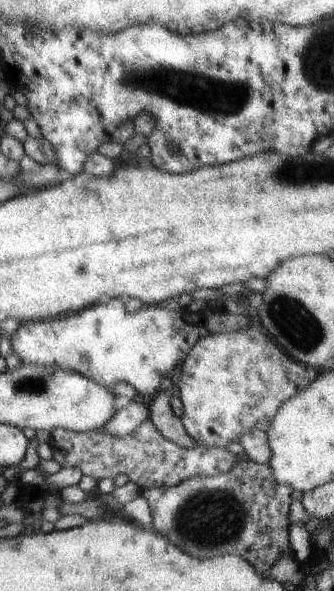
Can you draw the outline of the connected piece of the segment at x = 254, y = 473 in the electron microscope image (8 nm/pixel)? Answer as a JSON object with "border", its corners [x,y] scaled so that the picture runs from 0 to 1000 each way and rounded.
{"border":[[[728,775],[683,800],[641,807],[578,807],[524,822],[437,827],[425,831],[422,839],[449,856],[455,893],[467,902],[491,902],[497,909],[509,909],[509,915],[521,915],[557,936],[575,936],[581,942],[611,942],[611,946],[629,946],[641,939],[713,936],[772,970],[784,970],[784,966],[802,966],[838,939],[850,936],[877,939],[862,915],[862,868],[874,854],[874,832],[868,821],[832,821],[820,814],[820,800],[808,797],[802,785],[769,785]]]}

